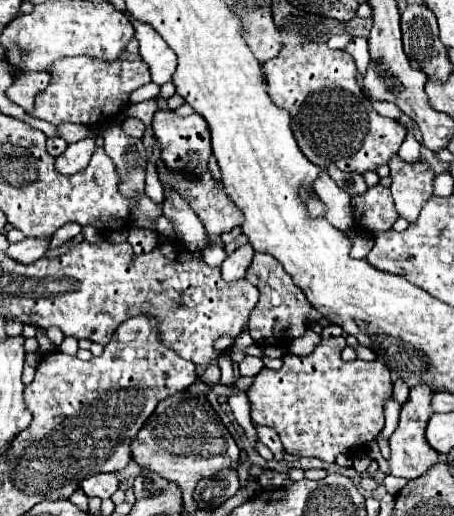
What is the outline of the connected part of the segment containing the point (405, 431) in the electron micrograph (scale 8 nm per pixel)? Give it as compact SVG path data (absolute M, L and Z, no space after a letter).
M416 386L416 388L410 390L408 402L402 406L398 428L390 436L392 454L390 454L388 464L390 464L390 474L392 476L402 476L406 480L412 480L412 478L418 478L420 474L424 474L432 464L438 462L438 452L432 450L428 446L428 442L424 440L426 422L434 414L432 408L430 408L430 396L432 396L432 390L428 390L426 386Z

